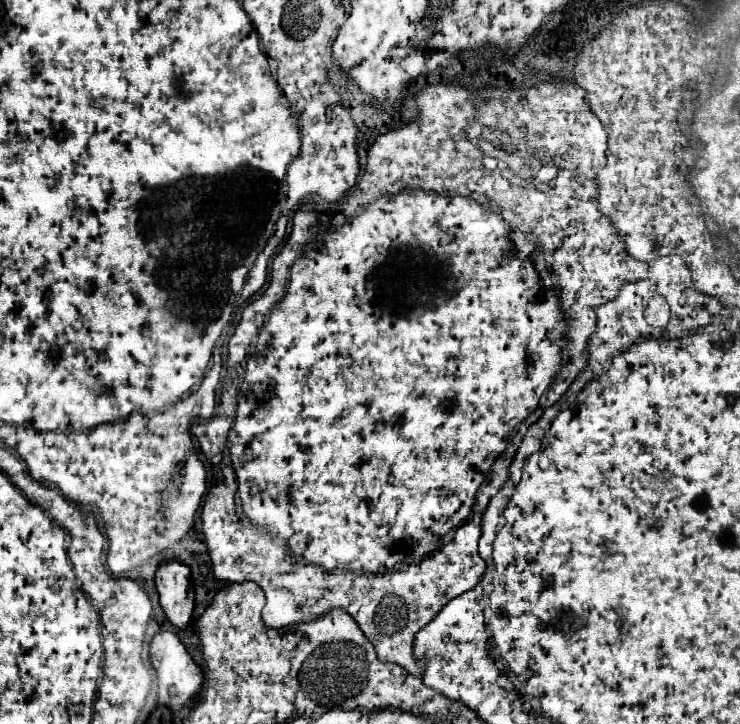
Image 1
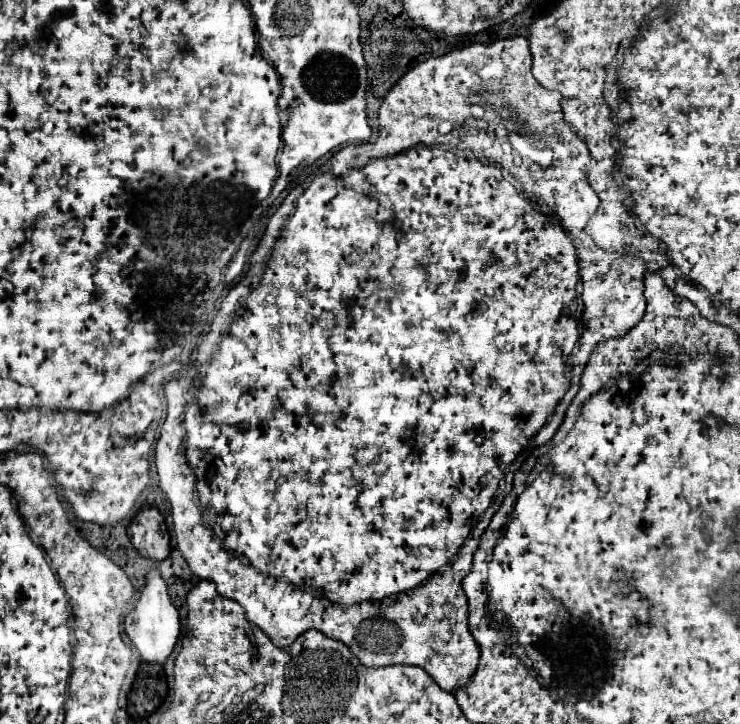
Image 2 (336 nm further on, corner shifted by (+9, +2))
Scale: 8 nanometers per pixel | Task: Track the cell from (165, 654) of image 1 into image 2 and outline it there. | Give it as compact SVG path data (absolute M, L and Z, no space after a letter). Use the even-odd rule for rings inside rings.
M151 569L145 575L145 587L141 591L141 597L135 601L135 607L125 617L125 631L137 647L141 659L147 663L163 663L173 651L179 637L179 615L167 593L167 583L157 569Z

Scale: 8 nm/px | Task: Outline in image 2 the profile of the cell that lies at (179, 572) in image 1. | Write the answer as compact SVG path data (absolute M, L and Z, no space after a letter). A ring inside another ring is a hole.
M141 507L135 519L131 521L129 539L137 547L137 551L143 557L161 561L169 557L171 545L169 545L169 531L165 527L165 519L155 507Z

